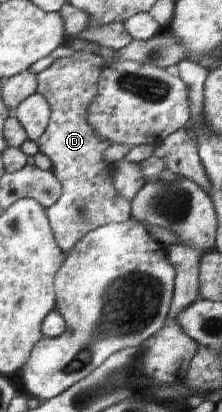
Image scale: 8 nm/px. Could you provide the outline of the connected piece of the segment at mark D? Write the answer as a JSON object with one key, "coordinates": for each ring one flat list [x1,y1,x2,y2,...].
{"coordinates":[[74,50,74,52,73,56,54,60,47,69,36,76,38,79,37,92,44,95,44,98,50,103,51,116,47,132,35,143,40,147,40,152,46,154,52,161,51,173,62,185,60,198,46,211,52,231,55,232,55,238,65,253,74,249,91,230,98,229,102,225,126,222,131,219,131,202,128,202,116,190,115,165,107,160,107,150,111,148,112,142,108,142,106,138,100,138,88,122,89,108,99,94,98,80,106,61,102,56,90,52,90,50]]}

